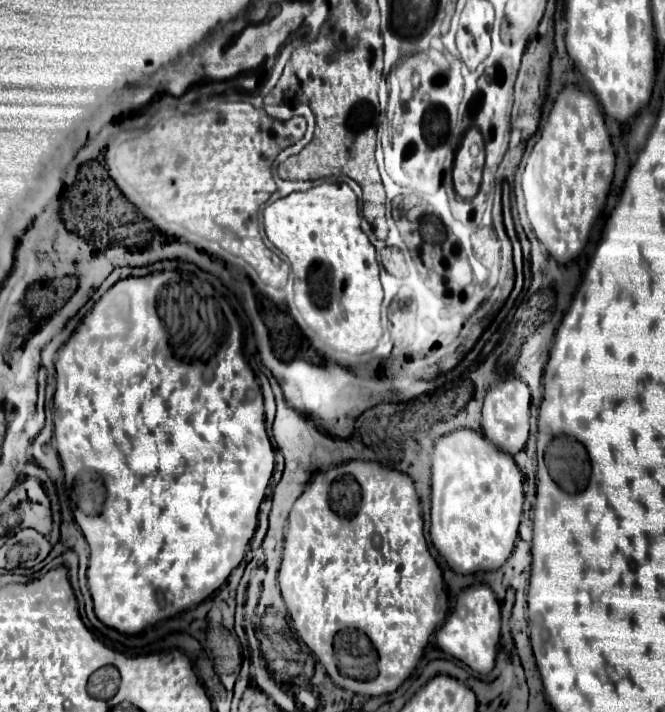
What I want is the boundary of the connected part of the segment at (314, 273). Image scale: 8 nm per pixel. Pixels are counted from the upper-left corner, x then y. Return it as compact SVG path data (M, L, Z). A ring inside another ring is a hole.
M322 183L308 191L290 193L264 209L264 231L268 241L282 251L296 277L296 307L302 313L308 327L332 349L350 355L370 353L380 335L380 305L384 299L380 285L380 265L376 261L376 249L360 229L358 201L354 191L346 183Z

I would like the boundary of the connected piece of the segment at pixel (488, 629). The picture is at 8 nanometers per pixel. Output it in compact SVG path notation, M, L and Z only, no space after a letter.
M488 585L468 587L458 599L442 627L436 632L436 644L444 653L466 663L478 673L490 673L495 666L501 630L501 603Z

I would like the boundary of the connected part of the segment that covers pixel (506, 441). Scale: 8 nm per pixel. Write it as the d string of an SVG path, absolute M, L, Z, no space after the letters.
M512 377L512 379L500 381L496 387L490 389L482 407L482 431L486 439L490 439L500 451L516 455L526 447L528 435L530 435L528 419L530 419L530 389L526 383Z

